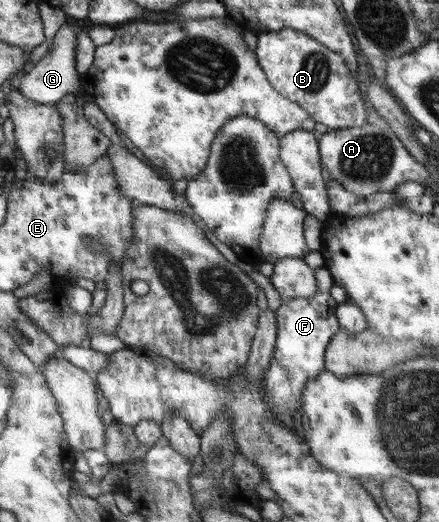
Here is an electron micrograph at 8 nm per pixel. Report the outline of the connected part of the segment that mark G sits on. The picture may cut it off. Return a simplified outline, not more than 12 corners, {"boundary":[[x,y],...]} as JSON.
{"boundary":[[63,24],[18,91],[42,105],[81,94],[76,31]]}

